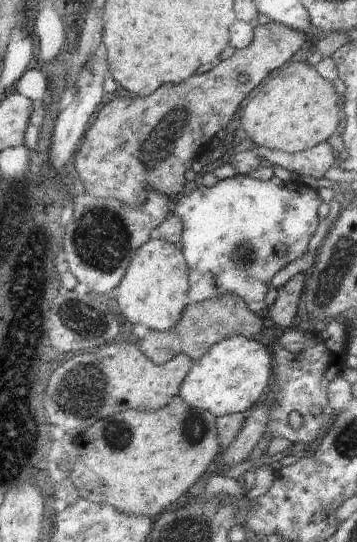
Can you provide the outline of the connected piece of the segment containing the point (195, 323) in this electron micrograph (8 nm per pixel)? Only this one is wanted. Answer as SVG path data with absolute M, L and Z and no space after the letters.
M232 294L221 295L196 303L191 302L185 307L182 319L169 331L152 331L143 325L135 325L131 336L135 334L133 344L156 365L171 360L176 353L187 355L192 361L202 357L211 345L235 335L252 338L259 334L263 326L262 319L257 316L245 301Z

